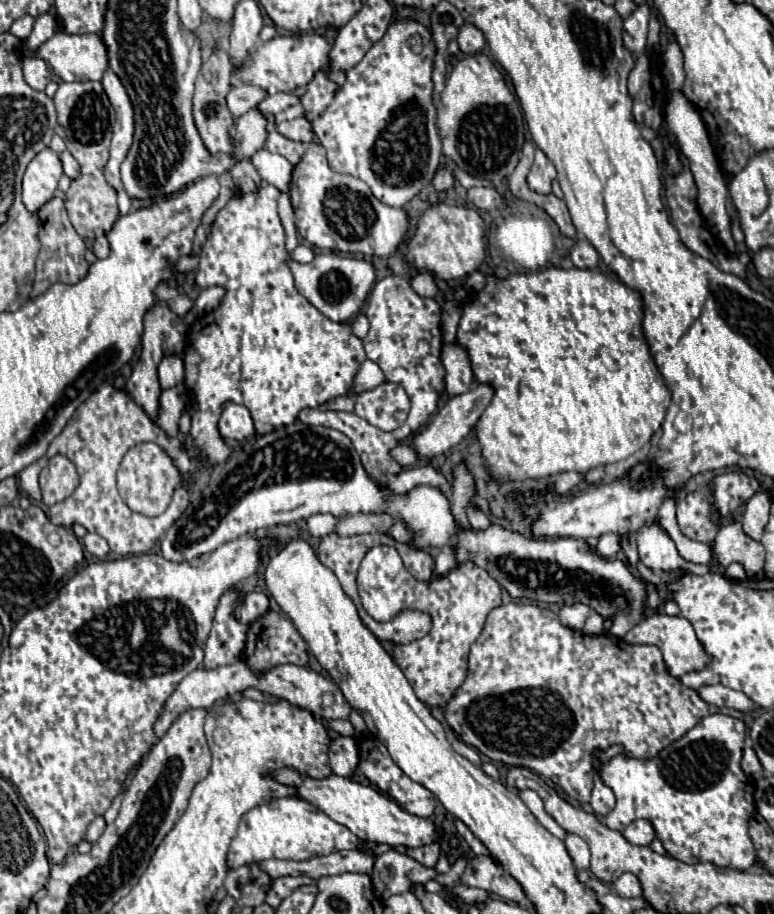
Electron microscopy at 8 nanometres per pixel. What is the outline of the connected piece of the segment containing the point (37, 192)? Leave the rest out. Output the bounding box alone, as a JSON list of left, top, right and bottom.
[23,148,63,212]

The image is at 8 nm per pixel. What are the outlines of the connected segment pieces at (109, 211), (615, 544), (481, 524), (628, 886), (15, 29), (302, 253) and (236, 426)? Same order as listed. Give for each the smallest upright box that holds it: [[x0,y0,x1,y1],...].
[[53,82,117,238],[595,534,621,558],[465,504,491,530],[613,874,641,898],[11,16,35,40],[293,244,315,262],[217,402,255,440]]

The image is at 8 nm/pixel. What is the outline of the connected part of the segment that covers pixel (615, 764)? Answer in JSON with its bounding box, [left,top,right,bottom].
[601,714,757,870]

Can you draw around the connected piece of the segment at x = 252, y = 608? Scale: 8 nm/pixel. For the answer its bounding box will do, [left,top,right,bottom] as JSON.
[239,592,269,624]

